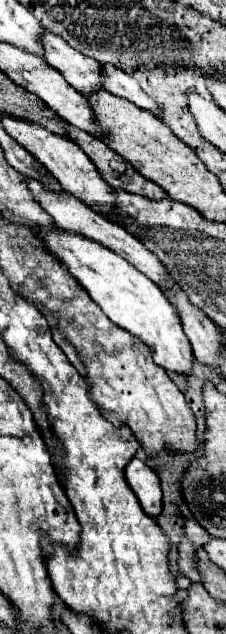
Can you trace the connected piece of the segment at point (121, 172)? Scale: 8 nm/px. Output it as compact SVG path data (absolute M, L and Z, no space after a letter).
M65 124L65 128L69 130L69 138L73 138L73 142L93 160L101 178L109 186L121 188L125 192L141 194L151 200L167 198L165 190L161 190L153 182L149 182L147 178L143 178L137 170L133 170L133 166L129 162L125 162L119 154L115 154L111 148L107 148L101 140L93 138L91 134L85 134L83 130L73 130L73 126L69 126L69 124Z

